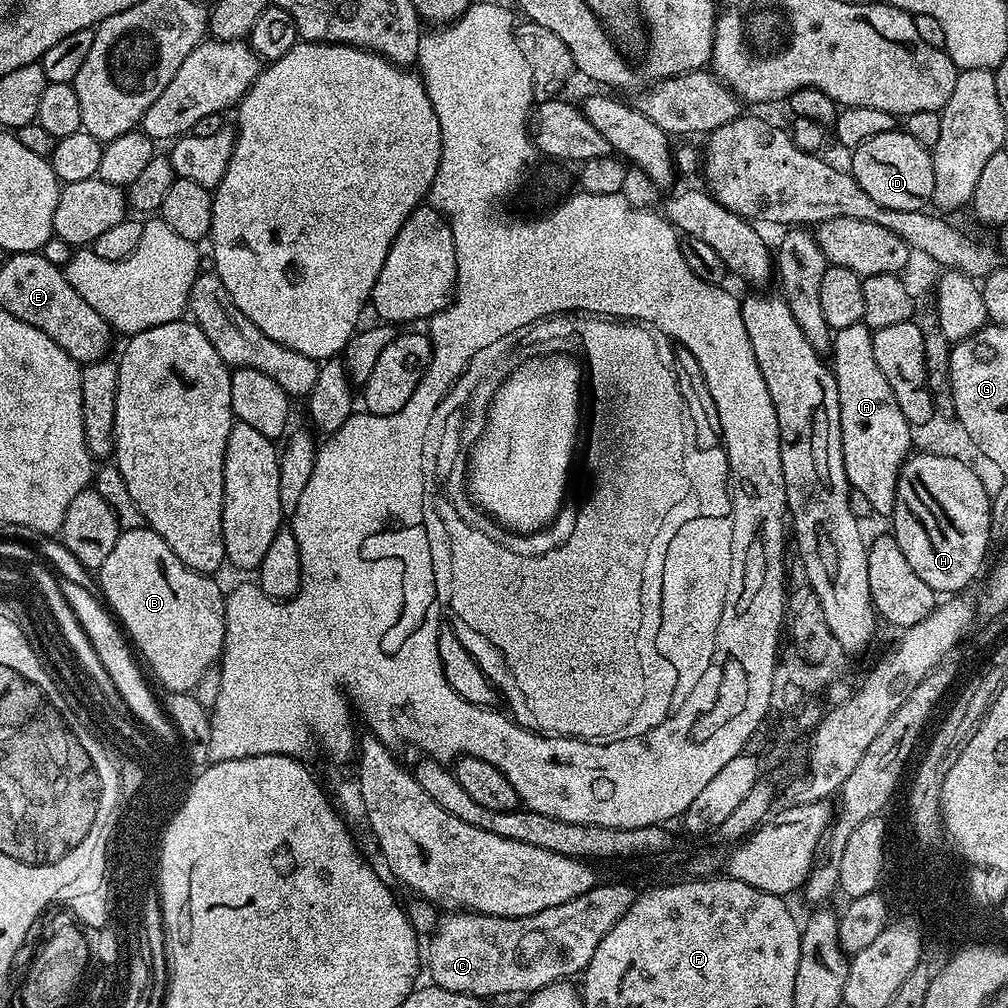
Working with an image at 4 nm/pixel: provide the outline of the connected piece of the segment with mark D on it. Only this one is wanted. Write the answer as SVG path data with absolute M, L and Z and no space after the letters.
M893 130L886 134L878 134L866 142L862 142L851 153L852 176L878 202L890 210L918 210L925 211L932 204L934 194L934 166L932 154L924 148L910 134L902 130Z

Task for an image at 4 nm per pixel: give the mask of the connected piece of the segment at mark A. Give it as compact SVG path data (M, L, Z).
M863 322L835 329L830 367L838 386L846 478L851 491L866 494L877 517L888 518L894 510L900 467L908 459L913 447L913 425L909 424L906 414L902 414L902 409L898 407L898 398L894 398L894 390L890 390L890 382L886 382L886 374L878 370L872 334L873 329Z

